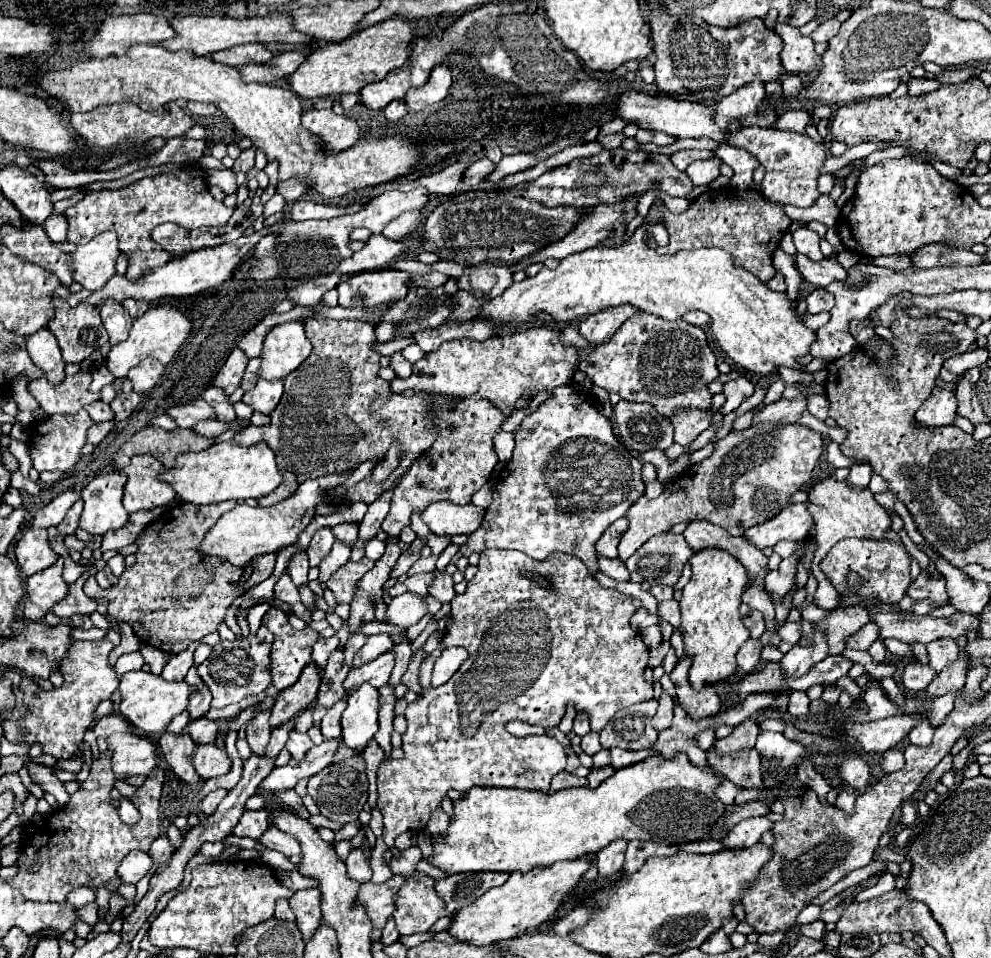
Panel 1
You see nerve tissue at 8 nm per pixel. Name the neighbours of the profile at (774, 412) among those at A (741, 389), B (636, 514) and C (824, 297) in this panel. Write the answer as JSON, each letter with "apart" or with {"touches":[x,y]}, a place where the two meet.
{"A":"apart","B":{"touches":[774,423]},"C":"apart"}

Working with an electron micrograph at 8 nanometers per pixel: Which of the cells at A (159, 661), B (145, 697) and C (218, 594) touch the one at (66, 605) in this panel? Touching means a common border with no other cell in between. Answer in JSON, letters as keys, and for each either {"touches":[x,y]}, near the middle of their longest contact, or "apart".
{"A":"apart","B":"apart","C":{"touches":[85,593]}}

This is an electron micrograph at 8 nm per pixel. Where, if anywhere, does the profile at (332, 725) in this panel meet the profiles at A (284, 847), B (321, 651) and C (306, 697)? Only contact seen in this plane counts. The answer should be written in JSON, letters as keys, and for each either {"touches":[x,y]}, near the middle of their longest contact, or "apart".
{"A":"apart","B":"apart","C":"apart"}

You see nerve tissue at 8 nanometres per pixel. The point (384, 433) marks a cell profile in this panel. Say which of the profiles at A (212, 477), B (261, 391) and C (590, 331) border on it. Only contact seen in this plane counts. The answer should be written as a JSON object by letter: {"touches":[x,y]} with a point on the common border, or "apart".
{"A":{"touches":[258,443]},"B":{"touches":[280,399]},"C":"apart"}

